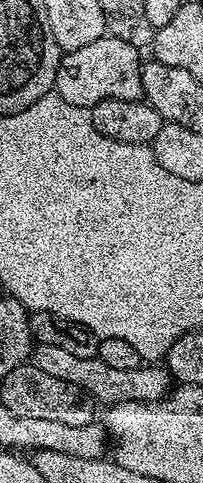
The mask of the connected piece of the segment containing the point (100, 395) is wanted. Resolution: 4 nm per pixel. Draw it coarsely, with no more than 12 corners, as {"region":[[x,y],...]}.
{"region":[[37,344],[31,363],[98,405],[162,400],[169,369],[115,370]]}

